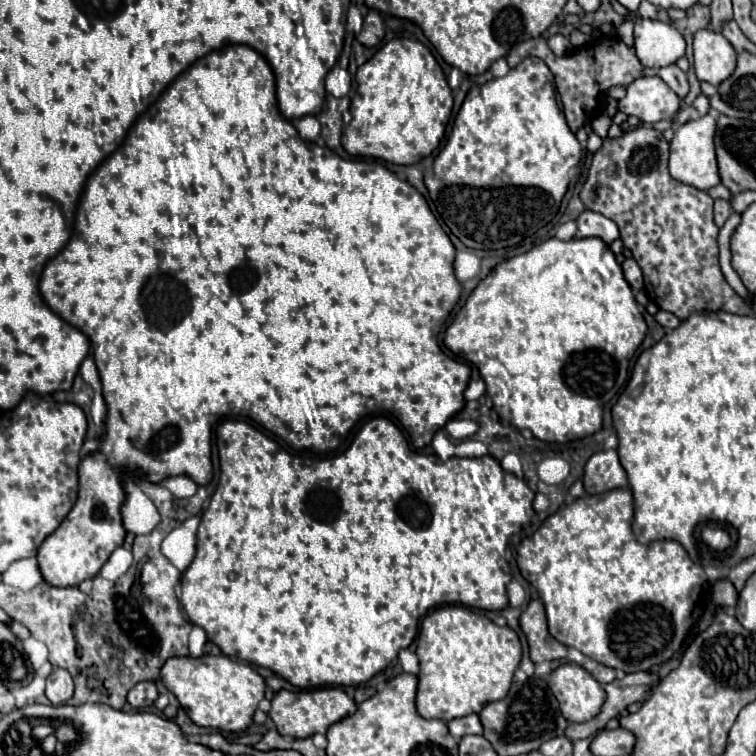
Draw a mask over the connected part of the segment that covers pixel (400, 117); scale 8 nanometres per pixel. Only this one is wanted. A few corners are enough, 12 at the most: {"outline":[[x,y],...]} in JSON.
{"outline":[[424,44],[358,68],[348,154],[408,166],[440,146],[452,90]]}

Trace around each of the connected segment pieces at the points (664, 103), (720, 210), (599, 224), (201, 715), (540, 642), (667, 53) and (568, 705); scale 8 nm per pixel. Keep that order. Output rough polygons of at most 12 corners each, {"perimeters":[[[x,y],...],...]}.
{"perimeters":[[[660,78],[628,86],[618,110],[644,124],[670,120],[682,104]],[[728,200],[714,202],[714,222],[718,228],[732,214]],[[584,210],[578,238],[596,236],[606,244],[618,238],[618,226],[598,212]],[[172,656],[160,682],[198,726],[242,732],[264,678],[230,656]],[[532,600],[520,628],[530,660],[560,660],[566,646],[546,628],[544,604]],[[634,18],[634,48],[648,68],[684,56],[682,34],[660,20]],[[560,664],[548,686],[568,722],[592,720],[606,698],[580,666]]]}

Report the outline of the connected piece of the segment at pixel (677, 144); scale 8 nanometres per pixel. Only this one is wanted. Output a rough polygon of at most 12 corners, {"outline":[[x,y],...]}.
{"outline":[[716,118],[678,126],[670,142],[674,180],[704,192],[720,184]]}

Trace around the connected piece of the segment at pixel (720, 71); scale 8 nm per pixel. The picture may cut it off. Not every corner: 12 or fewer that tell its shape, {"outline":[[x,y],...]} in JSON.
{"outline":[[712,30],[694,34],[700,82],[720,86],[736,68],[736,50]]}

